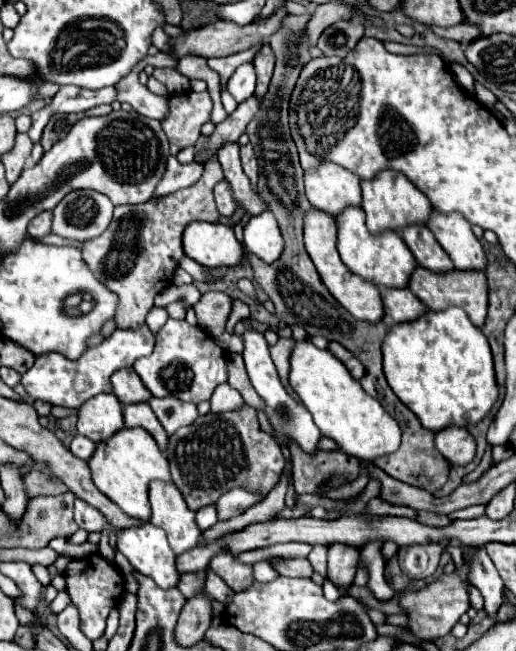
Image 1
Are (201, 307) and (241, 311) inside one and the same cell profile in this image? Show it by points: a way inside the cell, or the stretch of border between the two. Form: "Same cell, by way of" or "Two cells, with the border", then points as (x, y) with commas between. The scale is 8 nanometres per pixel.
Two cells, with the border (225, 332), (228, 319), (231, 318), (235, 300)

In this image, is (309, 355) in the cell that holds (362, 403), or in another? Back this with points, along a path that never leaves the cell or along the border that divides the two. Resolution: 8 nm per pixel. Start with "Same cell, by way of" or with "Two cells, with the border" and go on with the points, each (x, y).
Same cell, by way of (348, 402), (331, 373)

